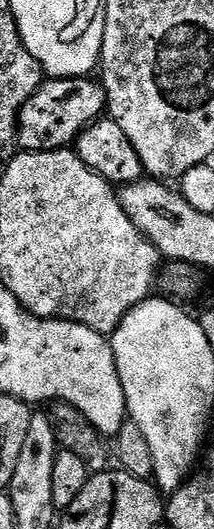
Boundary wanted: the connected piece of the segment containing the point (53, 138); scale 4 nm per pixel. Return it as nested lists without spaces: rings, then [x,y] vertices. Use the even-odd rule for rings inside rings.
[[[89,77],[42,80],[17,116],[17,145],[26,153],[46,153],[72,146],[77,136],[106,112],[105,91]]]

